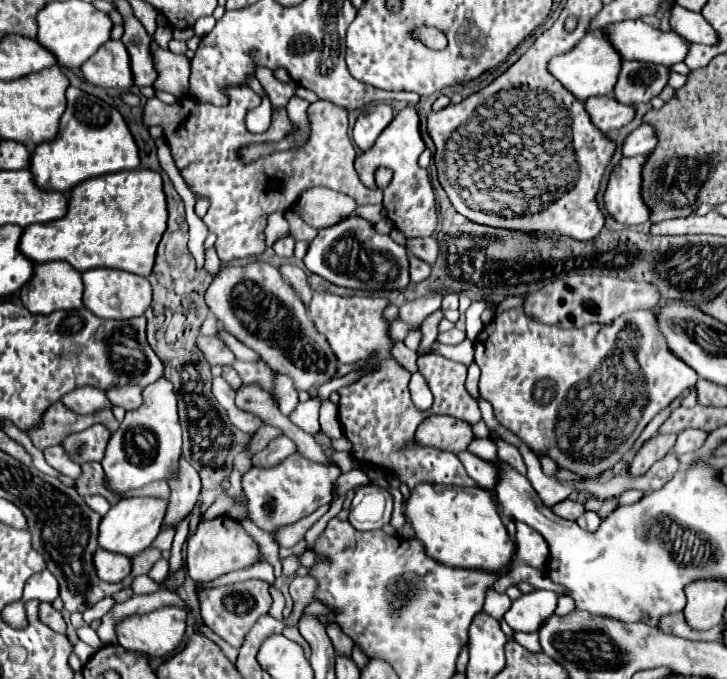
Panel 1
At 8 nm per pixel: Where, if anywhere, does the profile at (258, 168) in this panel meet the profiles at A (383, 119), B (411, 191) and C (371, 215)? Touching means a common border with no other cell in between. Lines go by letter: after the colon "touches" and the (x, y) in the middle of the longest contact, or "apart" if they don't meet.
A: touches (353, 142)
B: touches (358, 176)
C: touches (370, 204)

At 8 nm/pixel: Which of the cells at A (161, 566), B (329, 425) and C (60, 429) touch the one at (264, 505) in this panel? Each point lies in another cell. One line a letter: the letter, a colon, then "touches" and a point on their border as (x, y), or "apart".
A: apart
B: apart
C: apart

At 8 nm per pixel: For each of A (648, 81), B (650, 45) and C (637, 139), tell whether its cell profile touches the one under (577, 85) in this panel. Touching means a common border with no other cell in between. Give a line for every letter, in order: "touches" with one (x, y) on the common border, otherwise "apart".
A: touches (617, 78)
B: touches (611, 44)
C: apart

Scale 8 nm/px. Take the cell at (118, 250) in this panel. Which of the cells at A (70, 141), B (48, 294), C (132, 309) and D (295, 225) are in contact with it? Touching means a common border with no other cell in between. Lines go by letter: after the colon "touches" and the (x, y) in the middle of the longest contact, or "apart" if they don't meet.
A: touches (100, 175)
B: touches (61, 260)
C: touches (116, 268)
D: apart

